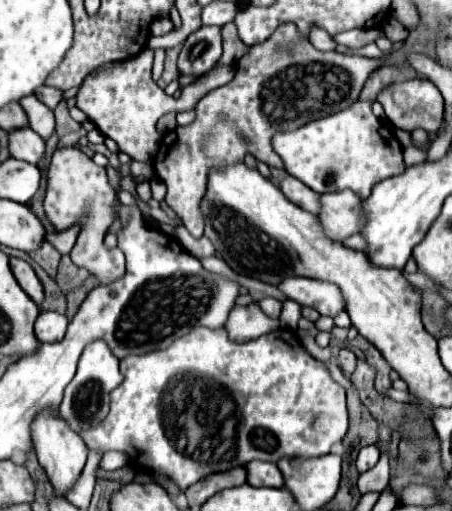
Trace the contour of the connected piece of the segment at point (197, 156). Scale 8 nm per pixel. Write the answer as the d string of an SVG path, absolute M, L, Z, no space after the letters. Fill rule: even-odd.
M292 22L280 24L268 40L254 44L236 62L234 80L208 92L196 106L196 120L190 126L176 126L172 134L166 134L154 158L154 170L168 186L164 200L180 216L188 232L194 238L202 236L200 200L212 168L242 162L246 152L272 168L284 168L282 158L272 150L270 138L280 126L294 126L294 120L300 118L300 112L294 110L312 110L312 120L344 110L358 98L366 78L382 60L386 58L320 52L308 40L300 40L298 28ZM240 134L248 142L242 142Z

